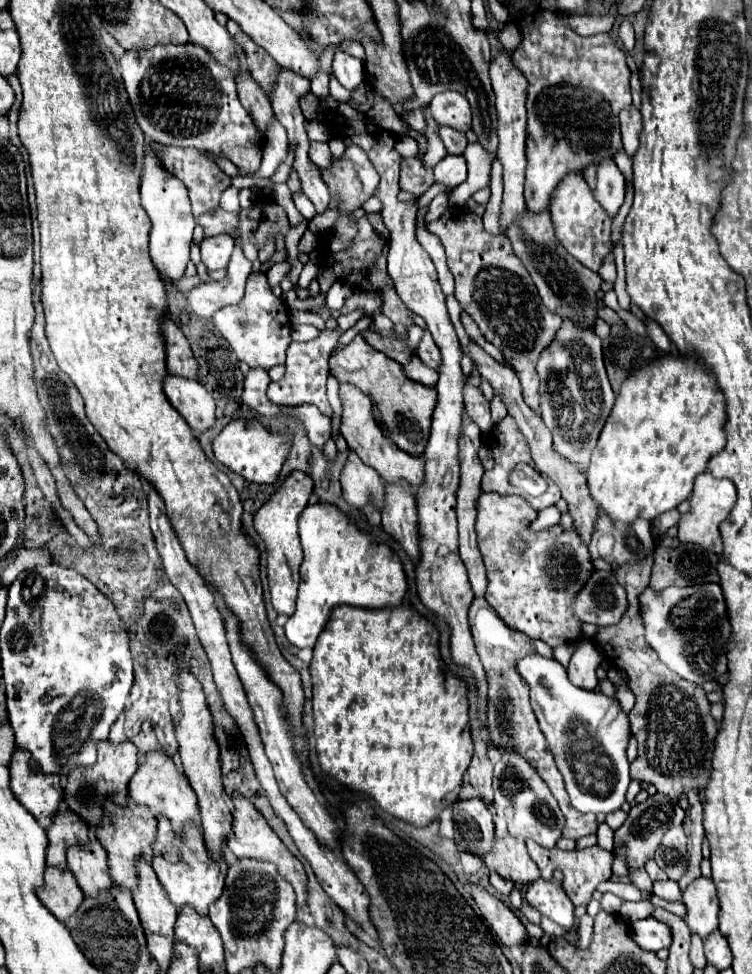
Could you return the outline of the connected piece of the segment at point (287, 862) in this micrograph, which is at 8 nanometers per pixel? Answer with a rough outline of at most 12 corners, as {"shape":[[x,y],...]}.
{"shape":[[232,795],[228,847],[236,859],[274,863],[308,901],[302,863],[242,795]]}

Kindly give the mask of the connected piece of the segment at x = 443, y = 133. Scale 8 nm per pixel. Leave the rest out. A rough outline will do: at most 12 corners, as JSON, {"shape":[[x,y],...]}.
{"shape":[[440,125],[440,135],[448,153],[464,153],[468,139],[452,127]]}

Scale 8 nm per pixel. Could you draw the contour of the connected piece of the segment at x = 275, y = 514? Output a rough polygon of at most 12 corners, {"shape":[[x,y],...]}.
{"shape":[[292,471],[254,515],[268,553],[272,605],[292,615],[302,547],[298,517],[312,479]]}

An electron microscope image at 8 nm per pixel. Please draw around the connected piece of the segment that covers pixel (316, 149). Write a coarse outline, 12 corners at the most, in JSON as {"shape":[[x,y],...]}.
{"shape":[[310,143],[310,159],[320,167],[332,165],[328,143]]}

